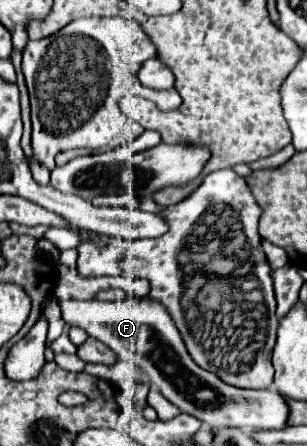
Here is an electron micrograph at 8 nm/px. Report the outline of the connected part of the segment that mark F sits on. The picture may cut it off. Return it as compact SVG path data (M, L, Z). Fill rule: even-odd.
M127 298L127 300L119 300L119 302L105 302L105 300L89 300L89 302L81 302L81 300L67 300L61 302L61 318L67 326L77 326L83 328L91 338L101 340L103 344L107 344L119 360L131 362L133 366L139 366L151 380L151 384L155 384L155 388L169 400L173 402L177 408L181 408L181 412L193 414L195 418L199 418L201 422L209 424L211 428L219 428L219 426L239 426L243 430L281 430L285 428L287 422L287 402L283 400L281 394L271 392L271 390L241 390L235 386L225 384L221 378L217 378L215 374L199 368L193 358L189 356L189 352L185 350L185 344L181 340L181 334L171 318L171 314L167 312L167 308L151 298Z

